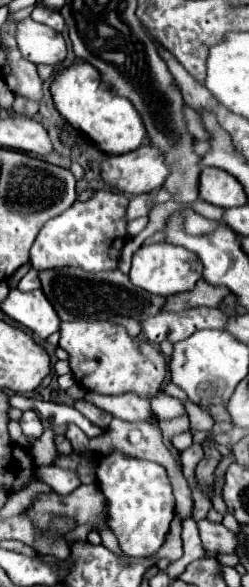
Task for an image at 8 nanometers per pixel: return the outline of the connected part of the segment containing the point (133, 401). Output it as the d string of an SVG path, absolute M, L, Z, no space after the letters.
M86 393L84 401L96 405L98 409L110 413L112 417L118 417L128 423L140 423L152 419L152 409L148 401L142 401L140 397L130 395L118 395L118 397L102 397L98 393Z

